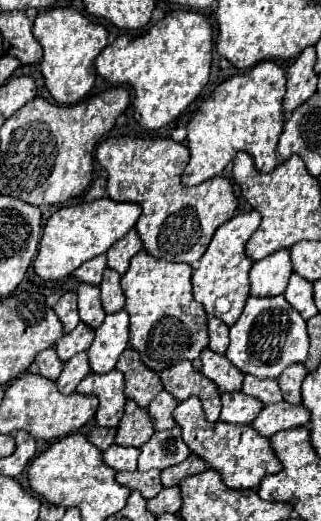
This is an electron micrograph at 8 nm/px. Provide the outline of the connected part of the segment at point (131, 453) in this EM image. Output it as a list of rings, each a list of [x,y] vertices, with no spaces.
[[[113,443],[105,453],[103,459],[115,471],[135,471],[139,459],[139,447],[123,447]]]

